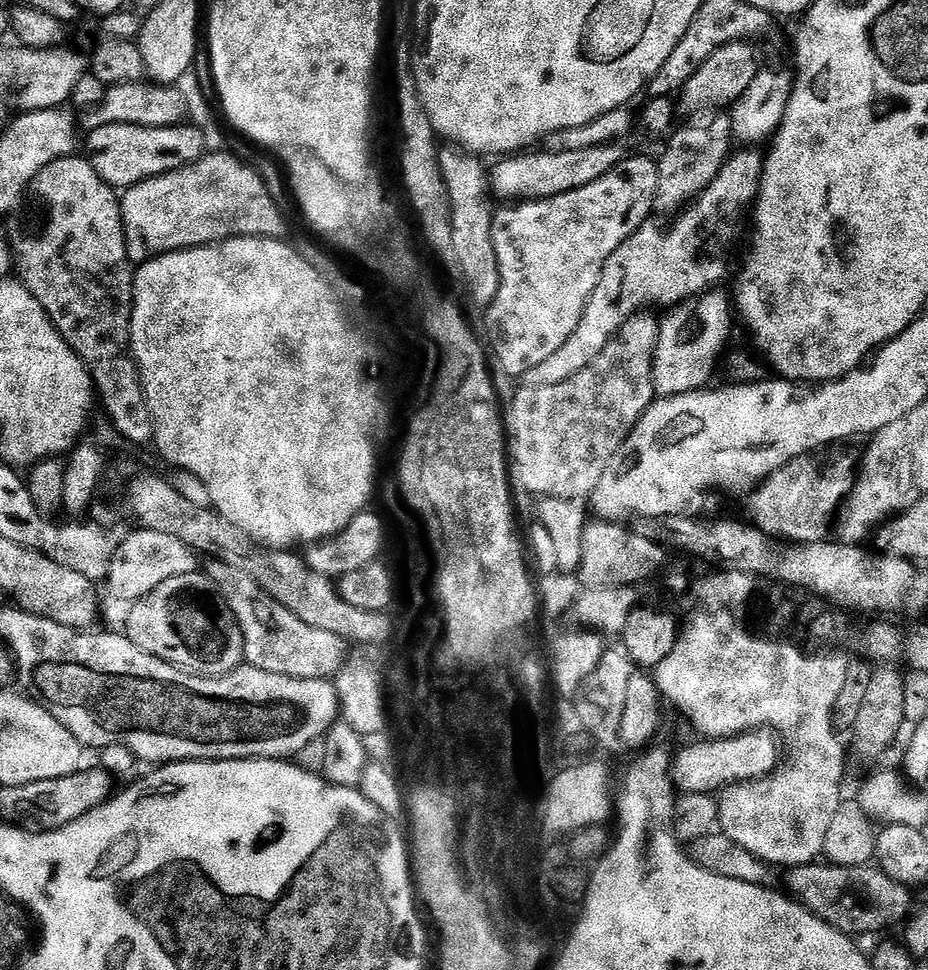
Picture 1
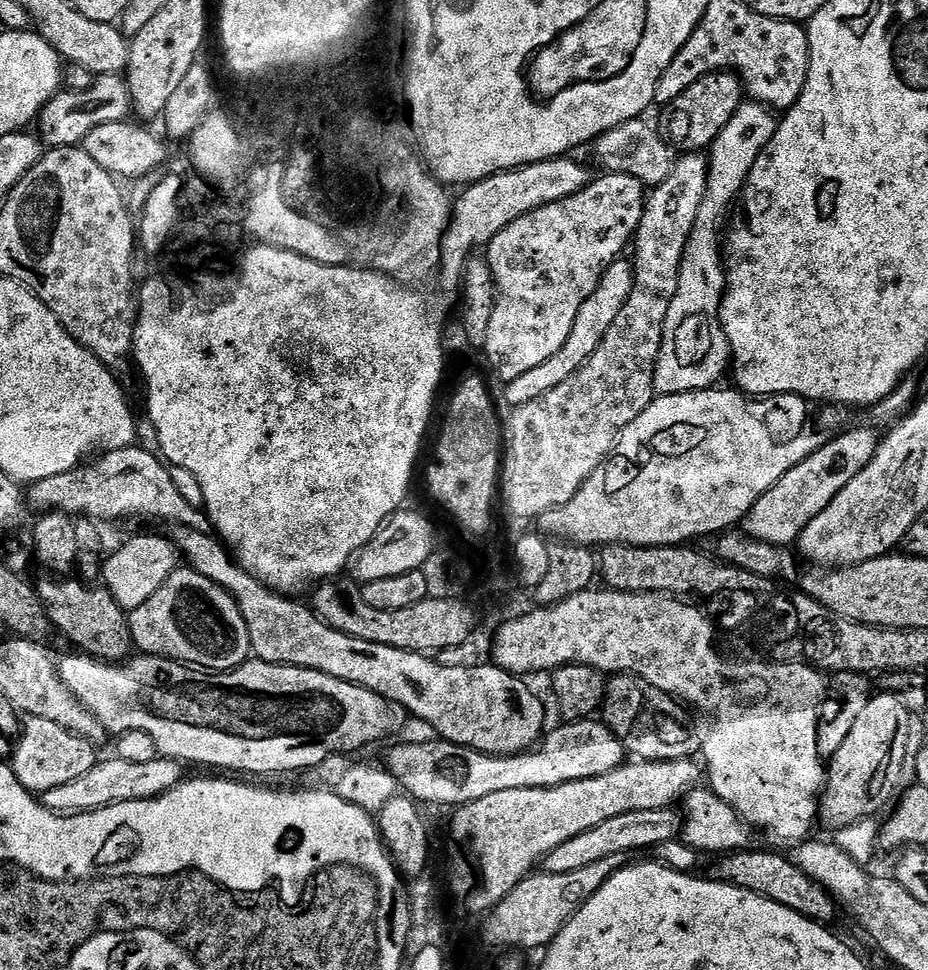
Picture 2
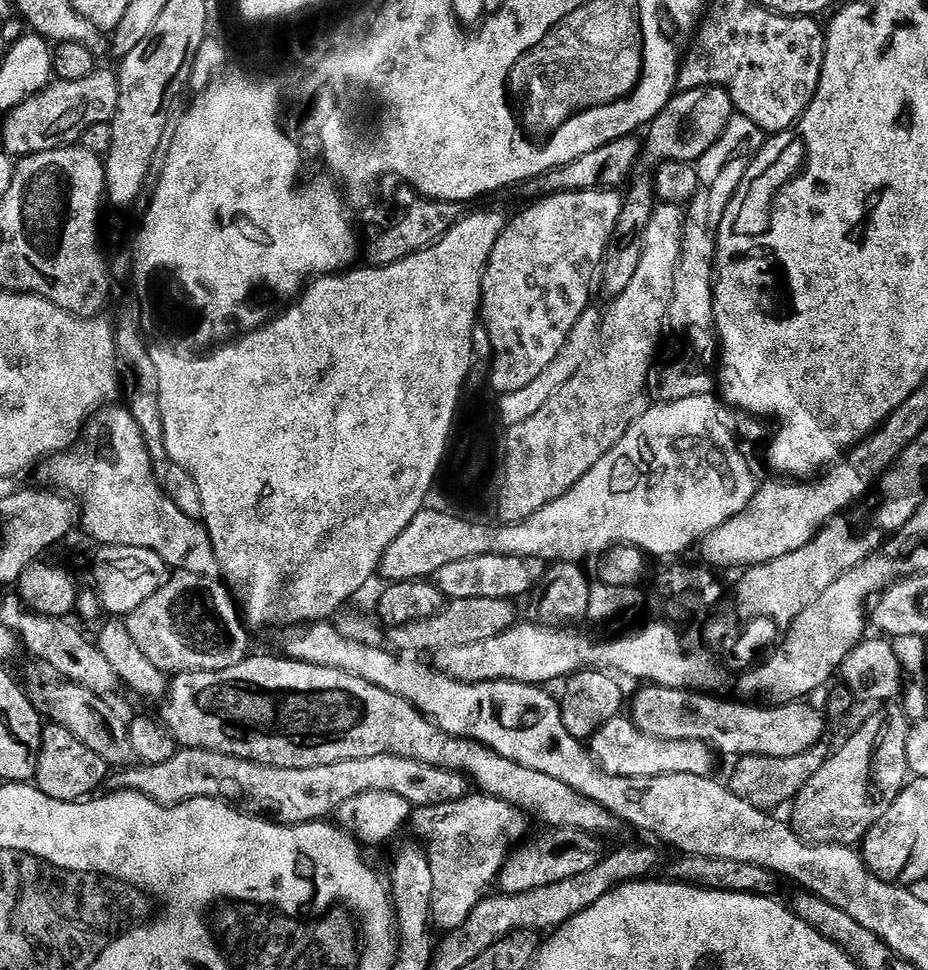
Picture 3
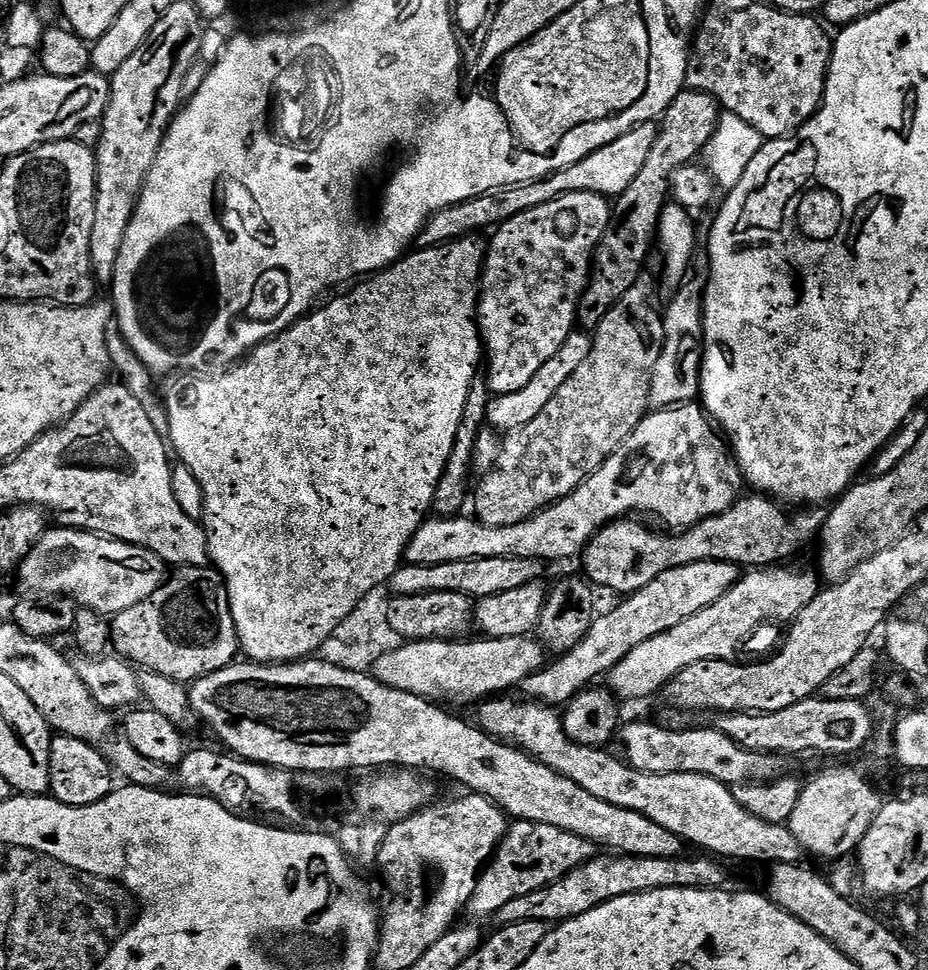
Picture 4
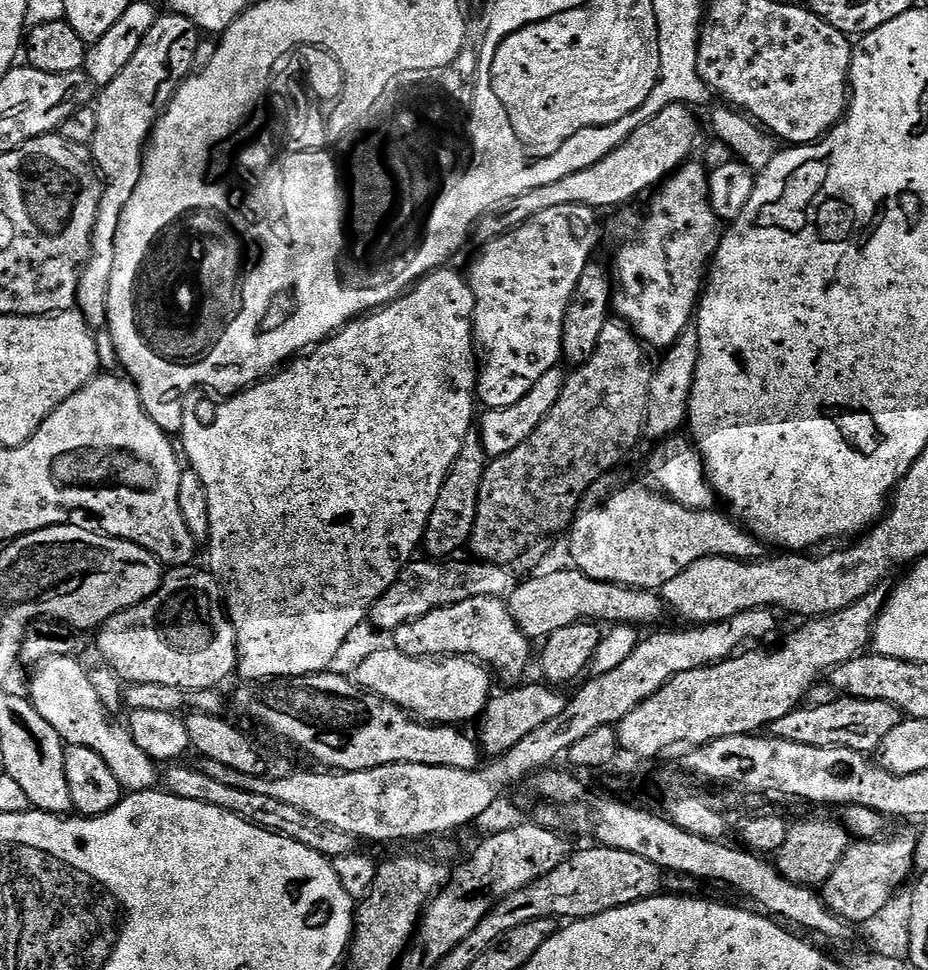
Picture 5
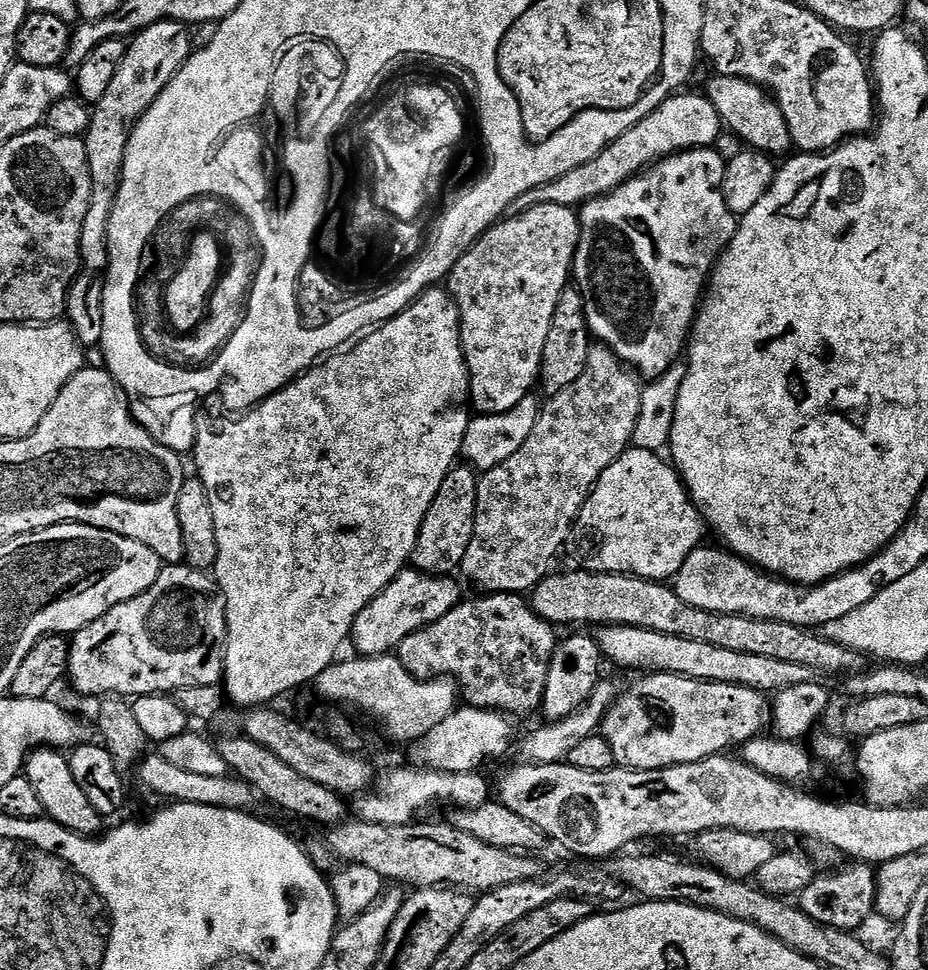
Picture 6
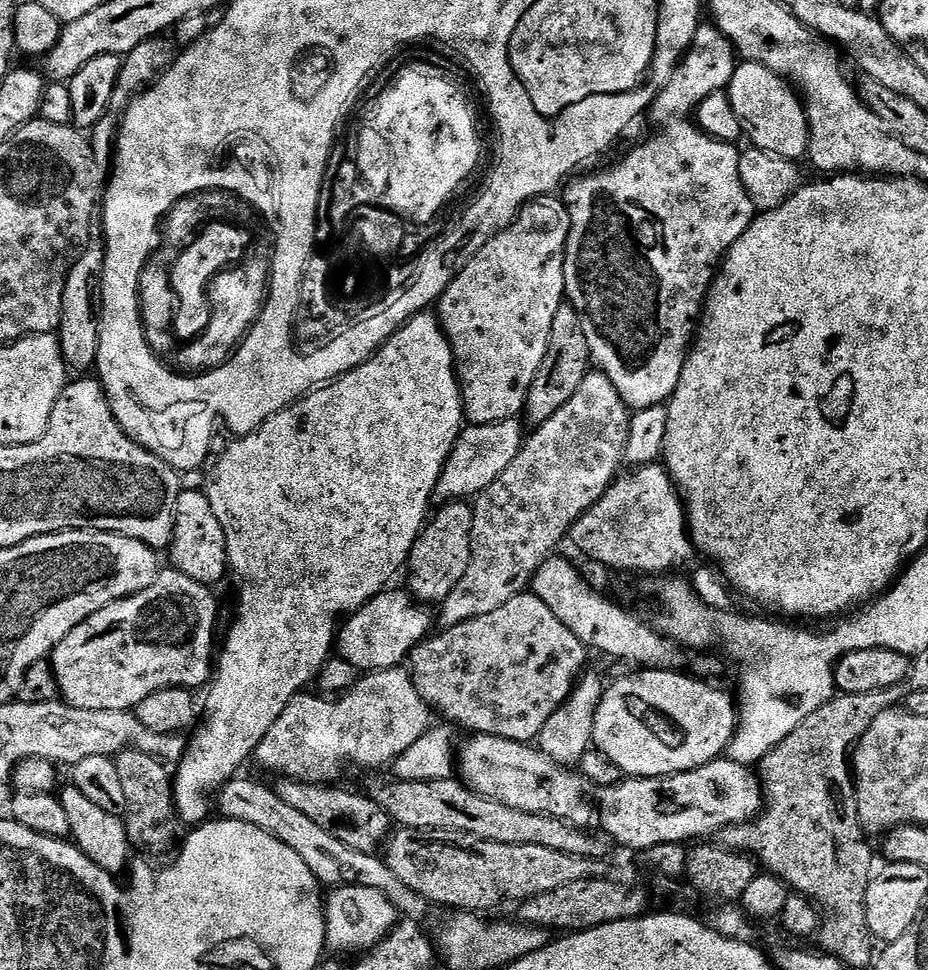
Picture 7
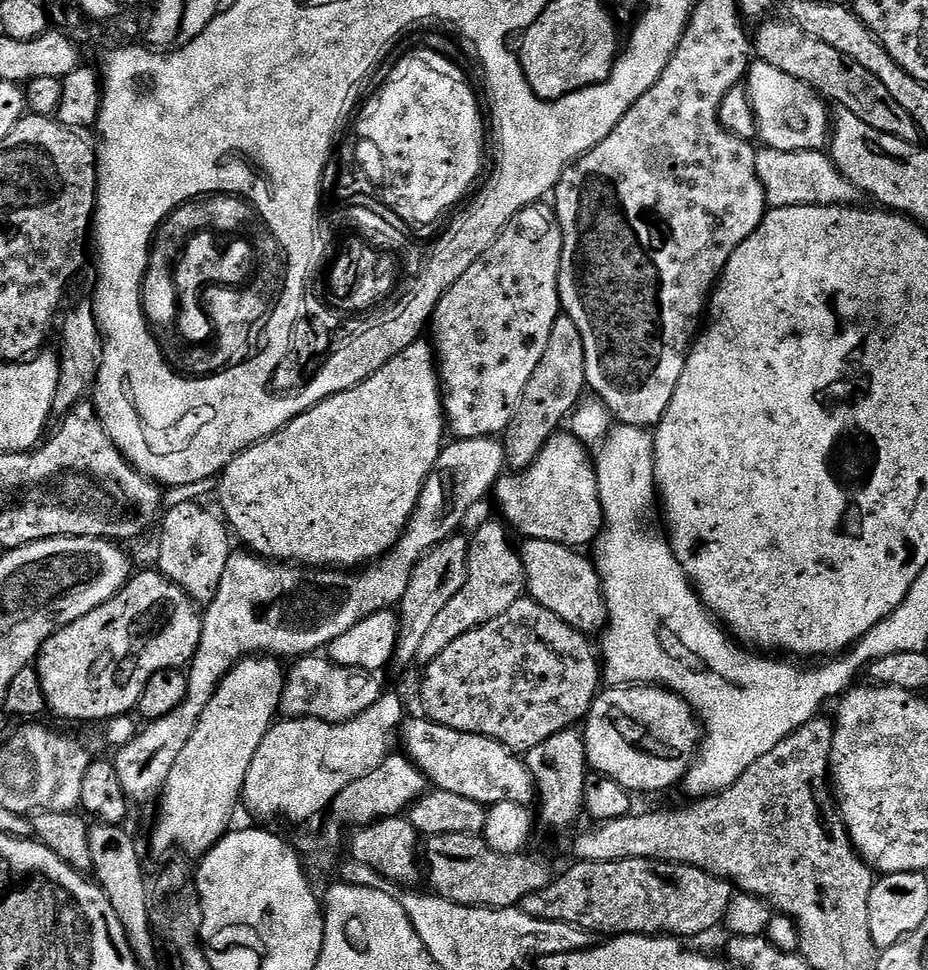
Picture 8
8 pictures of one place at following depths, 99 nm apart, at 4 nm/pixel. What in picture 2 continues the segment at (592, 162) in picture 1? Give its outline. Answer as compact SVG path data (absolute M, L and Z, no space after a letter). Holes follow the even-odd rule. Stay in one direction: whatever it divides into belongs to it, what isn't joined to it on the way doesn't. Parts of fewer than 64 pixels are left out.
M571 155L556 156L553 160L511 168L467 185L461 191L464 193L460 197L455 197L452 217L440 244L438 275L440 274L440 284L446 291L455 293L461 287L464 265L477 251L475 248L483 249L498 233L506 230L510 222L550 202L570 198L570 194L578 194L592 183L594 172L572 159Z

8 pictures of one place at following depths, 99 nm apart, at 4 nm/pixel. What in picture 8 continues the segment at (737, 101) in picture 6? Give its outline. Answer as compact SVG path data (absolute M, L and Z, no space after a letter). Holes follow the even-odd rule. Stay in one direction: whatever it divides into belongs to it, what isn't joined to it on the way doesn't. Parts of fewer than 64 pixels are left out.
M756 60L749 65L744 85L758 126L759 139L763 140L761 143L765 147L784 152L821 151L829 143L832 129L829 105L809 84Z

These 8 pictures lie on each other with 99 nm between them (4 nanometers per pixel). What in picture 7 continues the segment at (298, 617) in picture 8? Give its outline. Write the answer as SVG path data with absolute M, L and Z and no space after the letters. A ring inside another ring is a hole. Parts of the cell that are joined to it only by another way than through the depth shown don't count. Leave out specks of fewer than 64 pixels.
M519 419L465 427L438 478L435 499L440 502L464 502L479 496L486 486L490 486L490 482L494 482L494 478L498 478L498 474L502 474L502 470L506 470L506 466L510 466L510 462L514 462L526 439L523 427L525 425Z

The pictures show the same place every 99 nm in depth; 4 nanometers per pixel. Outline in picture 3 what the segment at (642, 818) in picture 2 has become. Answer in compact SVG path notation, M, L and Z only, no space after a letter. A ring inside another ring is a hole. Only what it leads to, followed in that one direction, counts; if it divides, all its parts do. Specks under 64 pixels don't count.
M553 828L545 833L545 836L540 836L537 840L529 839L521 843L504 861L498 877L498 888L500 884L499 891L503 895L522 894L550 886L554 882L562 882L562 878L574 878L591 870L593 866L598 866L598 862L606 854L606 847L600 841L603 839L595 832L584 832L580 828Z

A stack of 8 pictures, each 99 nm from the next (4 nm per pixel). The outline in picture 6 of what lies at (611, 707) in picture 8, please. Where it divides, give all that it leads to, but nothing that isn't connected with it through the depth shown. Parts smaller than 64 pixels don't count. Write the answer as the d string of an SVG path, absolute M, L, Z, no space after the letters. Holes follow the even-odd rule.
M654 672L645 675L645 680L640 680L637 684L632 684L628 689L621 691L617 695L612 709L604 716L602 725L602 735L606 742L610 744L610 749L614 752L614 758L617 765L621 768L633 768L634 770L662 770L670 766L678 766L679 764L689 764L690 762L698 762L705 760L711 756L718 756L727 753L728 748L735 749L737 746L743 746L747 740L754 740L757 736L765 731L764 719L767 721L770 716L770 700L763 692L759 692L756 688L747 688L746 686L738 686L737 684L727 684L726 682L702 682L695 680L689 676L679 676L673 672Z

